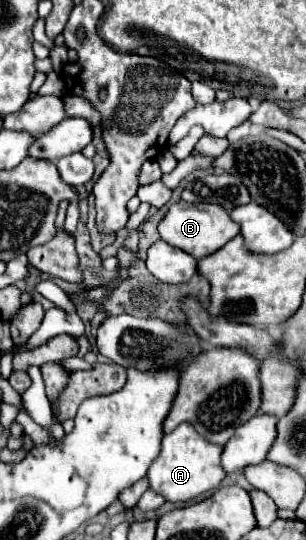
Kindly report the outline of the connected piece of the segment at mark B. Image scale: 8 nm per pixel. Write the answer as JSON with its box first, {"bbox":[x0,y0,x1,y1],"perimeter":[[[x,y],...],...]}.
{"bbox":[158,200,240,260],"perimeter":[[[183,200],[170,206],[168,214],[158,224],[158,230],[160,230],[160,236],[162,236],[164,242],[168,242],[174,248],[180,248],[180,250],[188,252],[196,260],[214,254],[230,238],[234,238],[240,232],[238,224],[228,216],[228,212],[224,208],[218,208],[218,204],[208,204],[208,202],[202,202],[202,204],[186,204]]]}

